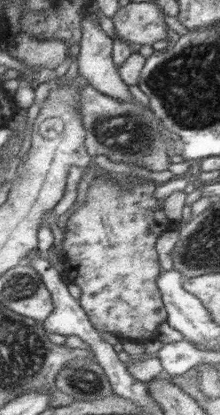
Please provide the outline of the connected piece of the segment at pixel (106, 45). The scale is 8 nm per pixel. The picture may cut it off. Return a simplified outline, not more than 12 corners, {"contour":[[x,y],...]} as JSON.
{"contour":[[88,16],[77,60],[87,85],[134,101],[112,59],[113,39]]}

